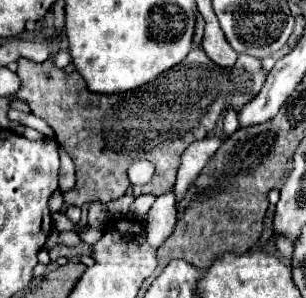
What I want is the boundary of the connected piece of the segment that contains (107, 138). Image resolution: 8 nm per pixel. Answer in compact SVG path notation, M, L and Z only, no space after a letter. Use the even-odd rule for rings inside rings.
M201 47L191 49L187 59L169 71L161 73L155 81L135 89L125 91L117 95L105 95L105 93L93 93L87 89L83 77L73 71L65 73L53 63L53 57L49 57L43 63L35 63L31 59L21 57L19 69L17 69L23 89L19 91L19 99L25 99L33 111L33 115L41 117L53 131L59 147L71 155L75 167L77 167L77 185L71 191L63 191L63 199L67 205L83 205L91 201L109 203L127 193L131 187L131 181L127 177L127 169L135 159L147 159L155 165L153 179L145 185L145 193L151 195L163 195L173 189L175 175L179 167L181 153L195 141L205 139L217 125L217 119L223 111L233 107L239 111L245 107L263 87L265 73L261 71L261 61L255 57L239 55L237 63L233 67L219 67L209 57L205 57Z

